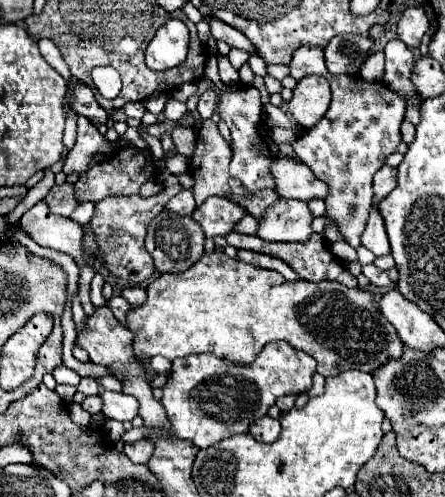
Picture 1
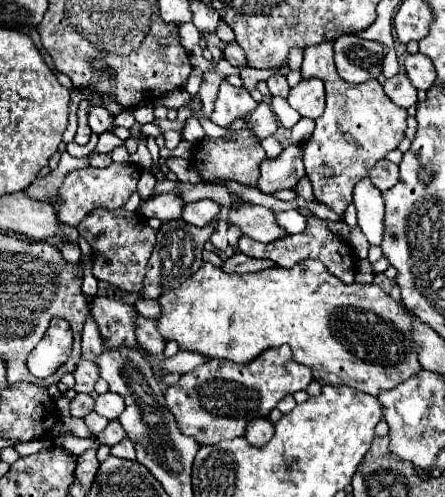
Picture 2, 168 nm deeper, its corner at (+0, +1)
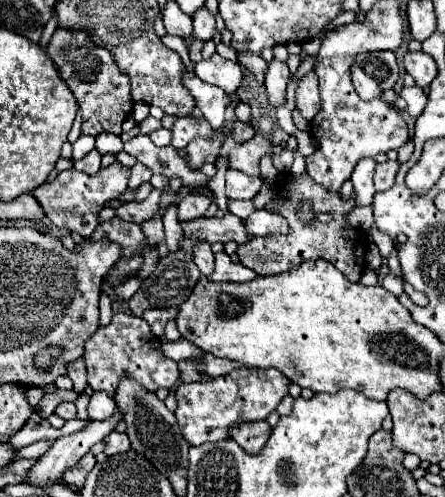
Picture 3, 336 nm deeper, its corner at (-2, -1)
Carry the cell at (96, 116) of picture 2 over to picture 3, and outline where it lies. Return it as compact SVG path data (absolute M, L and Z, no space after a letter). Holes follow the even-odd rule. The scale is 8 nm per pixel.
M101 133L101 137L97 137L97 141L95 141L95 149L101 155L119 153L119 151L123 151L123 141L113 133Z

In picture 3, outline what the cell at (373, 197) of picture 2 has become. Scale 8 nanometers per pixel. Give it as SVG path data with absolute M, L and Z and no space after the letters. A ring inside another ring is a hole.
M365 157L353 169L351 181L353 181L353 187L355 187L355 195L357 195L355 197L357 199L357 205L371 205L373 203L373 195L377 193L375 191L375 185L373 185L375 165L377 165L375 159Z

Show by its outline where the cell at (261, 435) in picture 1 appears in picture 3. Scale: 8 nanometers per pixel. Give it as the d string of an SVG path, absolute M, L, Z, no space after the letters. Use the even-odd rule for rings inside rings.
M267 421L237 423L229 429L229 437L237 441L237 445L249 455L259 453L265 447L269 435L271 435L271 425Z

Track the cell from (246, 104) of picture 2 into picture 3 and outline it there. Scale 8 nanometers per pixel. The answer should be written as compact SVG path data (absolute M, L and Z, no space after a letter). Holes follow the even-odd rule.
M185 69L183 71L183 85L187 87L187 91L193 95L197 107L201 109L203 117L209 121L209 125L213 129L219 129L223 125L223 113L225 113L225 105L229 105L229 97L227 93L223 93L223 89L209 85L205 81L201 81L193 71Z

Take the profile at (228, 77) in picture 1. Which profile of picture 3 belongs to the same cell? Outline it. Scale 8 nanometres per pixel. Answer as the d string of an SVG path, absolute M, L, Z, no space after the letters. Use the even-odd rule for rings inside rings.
M201 7L193 13L193 25L195 25L195 37L203 39L203 41L209 41L213 31L215 31L215 17L207 11L207 7Z

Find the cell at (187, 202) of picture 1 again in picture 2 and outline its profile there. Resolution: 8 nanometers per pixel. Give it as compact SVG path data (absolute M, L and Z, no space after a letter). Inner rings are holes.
M161 193L161 195L155 195L149 201L143 201L137 211L143 217L157 217L159 221L171 221L171 219L181 217L183 207L185 207L185 203L183 203L183 199L179 195Z

